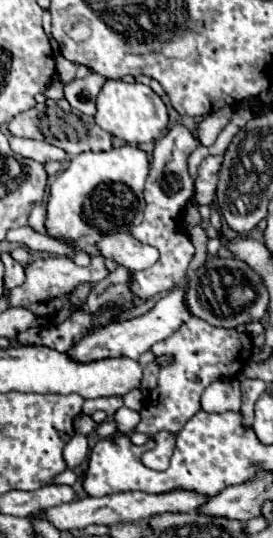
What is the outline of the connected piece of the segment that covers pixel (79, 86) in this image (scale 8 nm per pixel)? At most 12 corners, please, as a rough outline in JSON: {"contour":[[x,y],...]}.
{"contour":[[92,71],[64,87],[74,109],[96,115],[96,97],[106,77]]}

